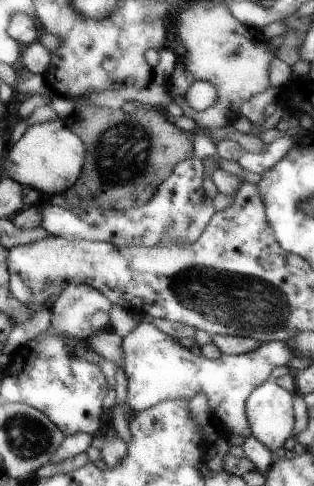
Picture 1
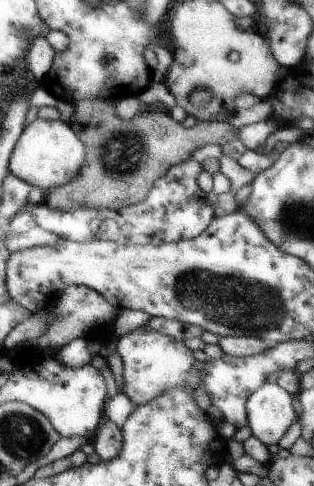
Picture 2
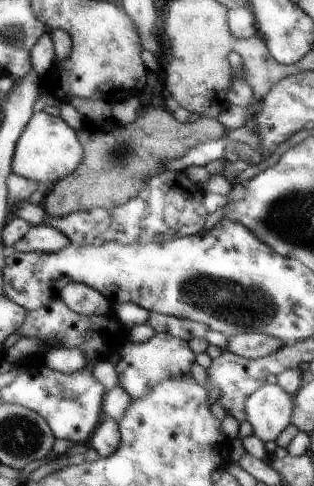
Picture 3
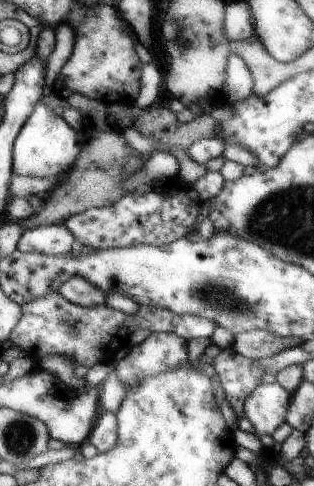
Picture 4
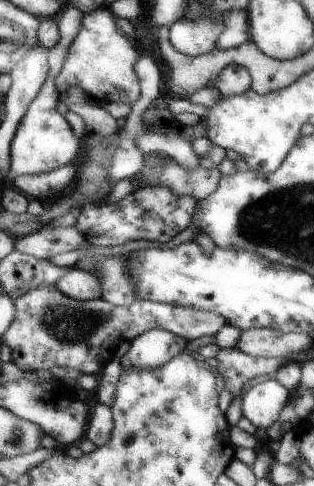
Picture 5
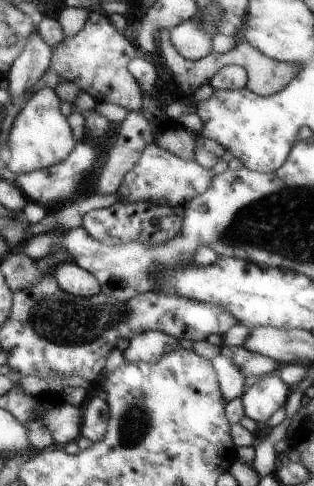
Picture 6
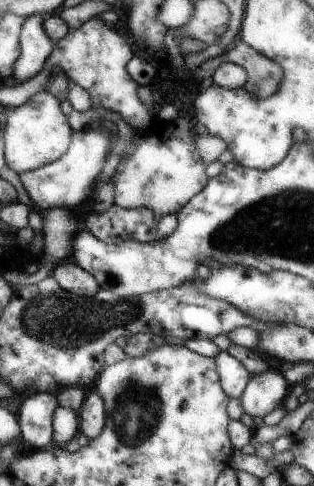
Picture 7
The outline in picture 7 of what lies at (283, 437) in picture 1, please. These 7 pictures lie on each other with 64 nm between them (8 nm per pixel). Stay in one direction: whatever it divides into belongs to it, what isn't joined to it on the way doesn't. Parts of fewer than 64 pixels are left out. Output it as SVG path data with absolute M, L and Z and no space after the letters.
M269 368L267 372L253 376L253 380L249 382L249 386L241 398L243 410L253 420L263 422L263 418L267 414L271 414L275 408L283 406L283 402L291 390L293 388L283 378L283 374L277 374Z

